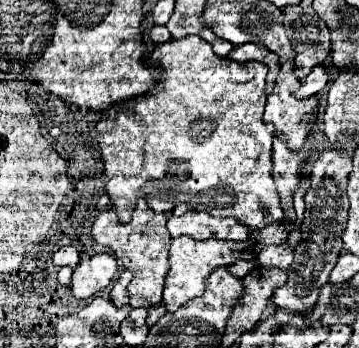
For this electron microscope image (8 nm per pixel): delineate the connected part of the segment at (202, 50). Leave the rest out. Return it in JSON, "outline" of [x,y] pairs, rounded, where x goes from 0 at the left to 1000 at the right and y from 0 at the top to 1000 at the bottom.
{"outline":[[[552,101],[462,118],[423,152],[423,175],[451,198],[451,233],[396,279],[312,302],[284,325],[290,342],[267,359],[290,497],[301,509],[295,555],[306,560],[334,635],[357,641],[365,632],[390,566],[407,572],[435,612],[507,618],[518,606],[607,601],[596,618],[657,624],[674,647],[713,658],[730,658],[758,635],[786,635],[791,612],[752,503],[766,368],[730,348],[747,193],[716,175],[669,187],[610,164],[585,124]]]}

